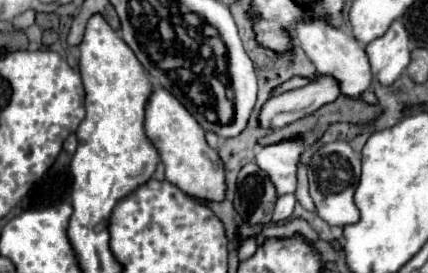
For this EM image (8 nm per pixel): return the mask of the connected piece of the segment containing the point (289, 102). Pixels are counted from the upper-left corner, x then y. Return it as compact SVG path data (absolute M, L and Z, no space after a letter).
M321 75L317 81L271 97L259 111L257 121L263 129L279 129L299 119L305 119L319 111L325 103L331 103L339 95L335 79Z

